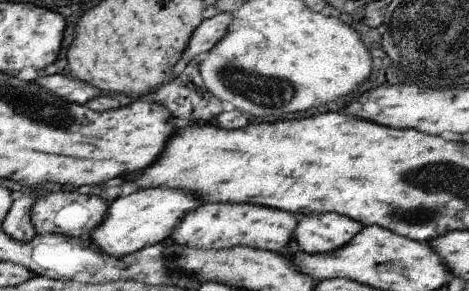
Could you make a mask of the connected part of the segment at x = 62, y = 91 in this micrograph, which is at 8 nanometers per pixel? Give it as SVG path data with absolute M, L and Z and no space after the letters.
M49 75L49 77L37 77L35 81L31 83L37 83L39 87L47 89L49 93L61 97L63 101L67 103L79 103L83 105L85 101L93 99L93 97L99 97L99 89L89 85L89 83L83 83L79 79L71 79L71 77L65 77L65 75Z

